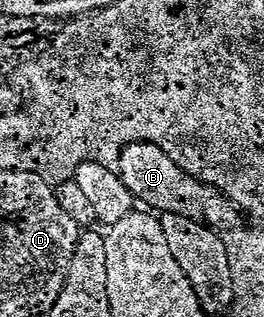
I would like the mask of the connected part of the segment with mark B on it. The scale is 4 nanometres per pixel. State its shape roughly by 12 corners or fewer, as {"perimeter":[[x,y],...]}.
{"perimeter":[[135,142],[118,173],[137,203],[217,232],[234,204],[162,148]]}

